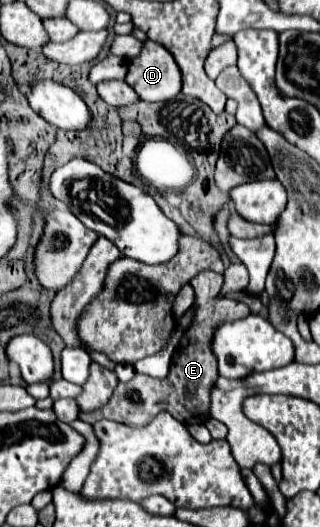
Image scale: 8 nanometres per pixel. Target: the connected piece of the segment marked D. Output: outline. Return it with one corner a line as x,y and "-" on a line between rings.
145,40
141,52
127,60
125,82
145,102
163,102
181,92
179,66
161,44
151,40

